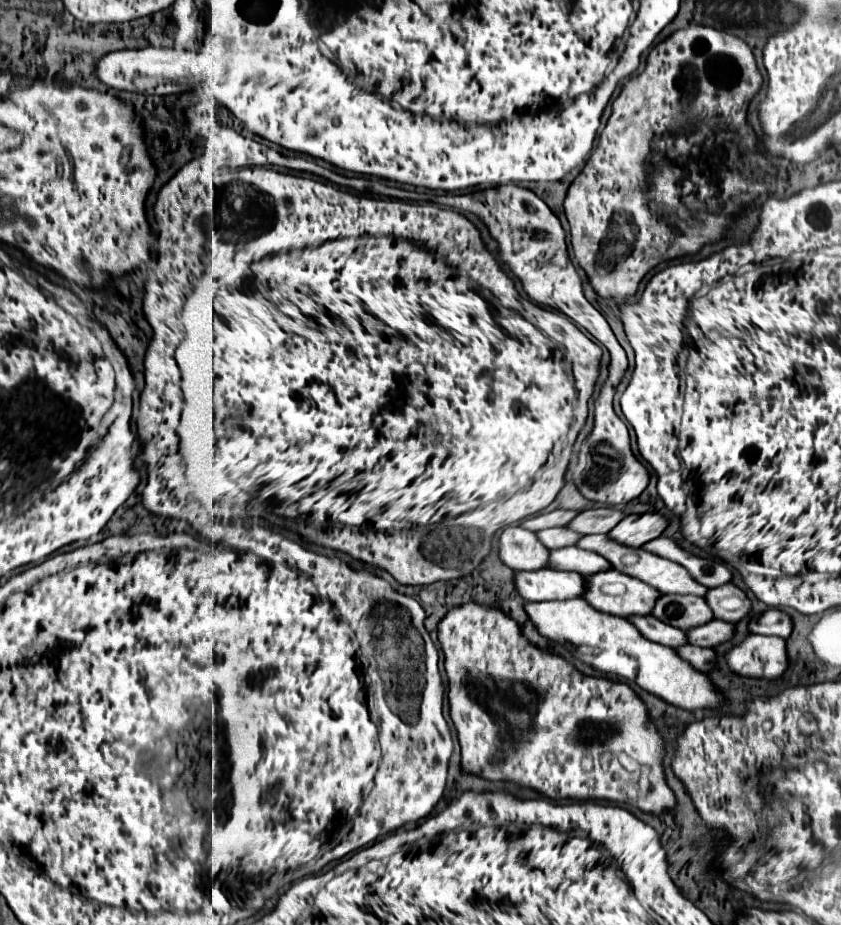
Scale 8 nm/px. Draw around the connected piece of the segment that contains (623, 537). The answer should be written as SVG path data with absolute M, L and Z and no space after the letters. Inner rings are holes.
M657 512L641 516L629 514L609 532L609 538L631 548L641 548L643 544L659 538L665 532L667 524L667 518Z

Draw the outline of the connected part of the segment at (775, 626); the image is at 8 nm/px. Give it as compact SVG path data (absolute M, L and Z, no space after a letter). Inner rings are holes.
M769 608L767 612L763 612L757 620L753 620L749 624L749 630L753 634L789 638L791 632L793 632L793 620L791 620L791 616L787 612L777 610L777 608Z

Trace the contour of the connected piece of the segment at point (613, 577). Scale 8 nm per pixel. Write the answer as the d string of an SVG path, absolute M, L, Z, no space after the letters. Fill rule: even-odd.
M617 570L599 572L587 578L585 600L599 612L613 616L645 616L655 608L659 590Z

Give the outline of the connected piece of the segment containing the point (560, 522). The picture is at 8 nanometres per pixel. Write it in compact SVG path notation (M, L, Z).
M555 510L555 512L545 512L535 518L527 518L521 522L523 528L529 528L533 532L545 530L545 528L563 528L567 526L579 512L577 510Z

